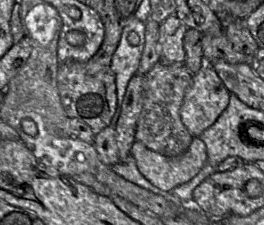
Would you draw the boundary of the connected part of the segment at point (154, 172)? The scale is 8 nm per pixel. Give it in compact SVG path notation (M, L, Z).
M194 137L188 150L177 157L159 154L137 140L130 154L141 174L163 191L172 191L190 181L208 160L206 144L199 137Z

